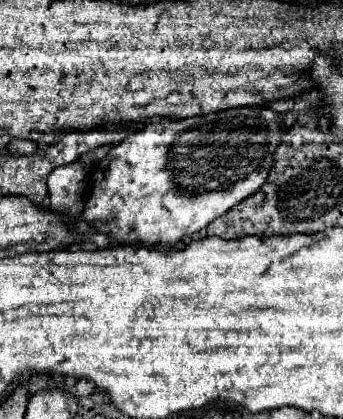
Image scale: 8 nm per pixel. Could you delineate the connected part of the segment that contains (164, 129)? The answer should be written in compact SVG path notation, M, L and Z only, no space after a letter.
M255 105L255 107L235 107L235 109L225 109L225 111L217 111L217 113L211 113L211 115L203 115L203 117L191 117L191 119L157 119L157 121L145 125L143 129L131 133L119 145L113 145L111 151L107 153L107 157L101 161L101 167L93 171L91 191L89 191L89 197L87 197L87 203L85 203L85 211L83 211L85 221L87 223L101 221L107 227L109 241L115 243L115 245L139 243L139 245L147 245L147 247L153 247L153 245L173 247L175 243L183 241L187 235L193 237L203 227L207 227L213 219L225 215L233 205L237 205L243 199L247 199L249 195L253 195L265 183L267 173L269 173L269 169L273 165L273 151L279 145L283 133L285 133L283 115L279 115L279 113L275 113L275 111L267 109L267 107L261 107L261 105Z

